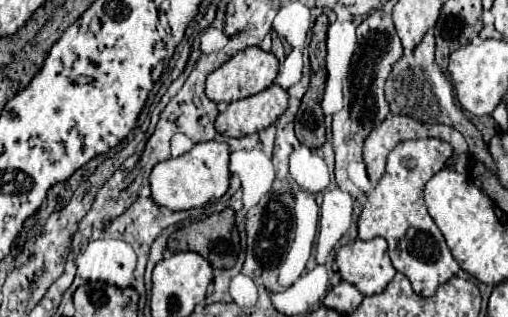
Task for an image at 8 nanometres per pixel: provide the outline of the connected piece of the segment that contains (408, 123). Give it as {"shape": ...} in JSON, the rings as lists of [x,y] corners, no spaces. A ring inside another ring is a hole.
{"shape":[[[389,114],[377,128],[373,128],[373,132],[367,136],[365,140],[365,146],[363,146],[363,158],[365,158],[365,166],[367,166],[367,174],[369,174],[369,180],[371,184],[377,184],[385,172],[385,160],[387,160],[387,154],[397,146],[397,142],[401,140],[409,140],[409,138],[441,138],[445,142],[449,142],[455,150],[455,156],[457,154],[463,154],[467,152],[467,144],[465,144],[465,138],[461,136],[461,132],[457,132],[453,126],[445,126],[445,124],[423,124],[423,122],[417,122],[409,116],[397,116],[397,114]]]}

